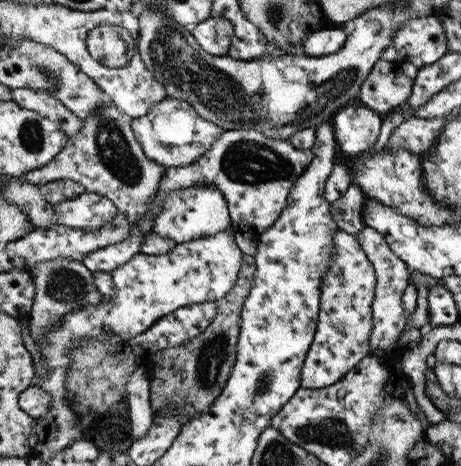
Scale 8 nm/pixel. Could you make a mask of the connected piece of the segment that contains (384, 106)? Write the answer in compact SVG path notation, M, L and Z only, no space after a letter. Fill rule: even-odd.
M380 59L362 84L357 98L385 116L407 102L410 92L413 92L412 80L404 76L404 84L400 84L390 61Z

